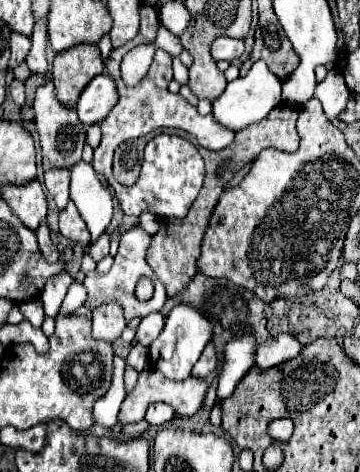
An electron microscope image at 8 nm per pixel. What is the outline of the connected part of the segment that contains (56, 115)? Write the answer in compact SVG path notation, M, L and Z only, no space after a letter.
M47 73L45 77L47 77L47 81L35 93L33 109L35 109L35 129L41 139L41 165L47 171L53 167L71 167L81 161L81 151L85 145L85 127L79 123L75 109L63 105L55 97L51 73Z

